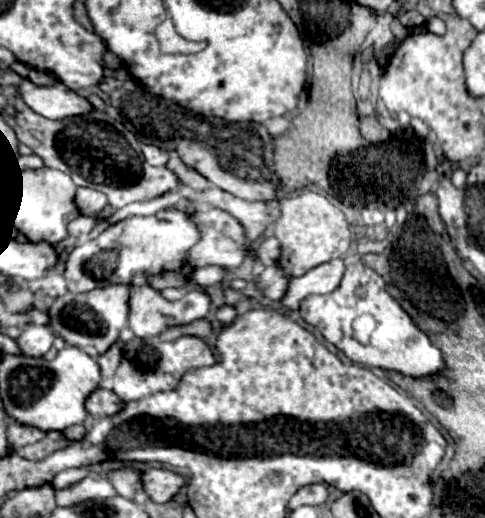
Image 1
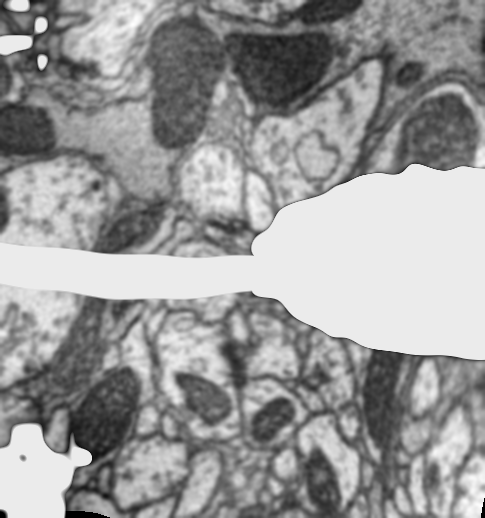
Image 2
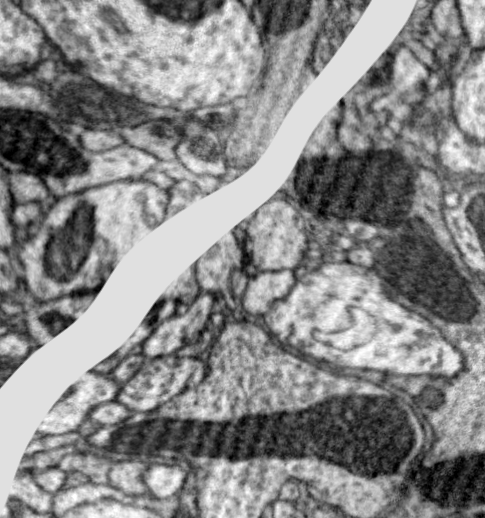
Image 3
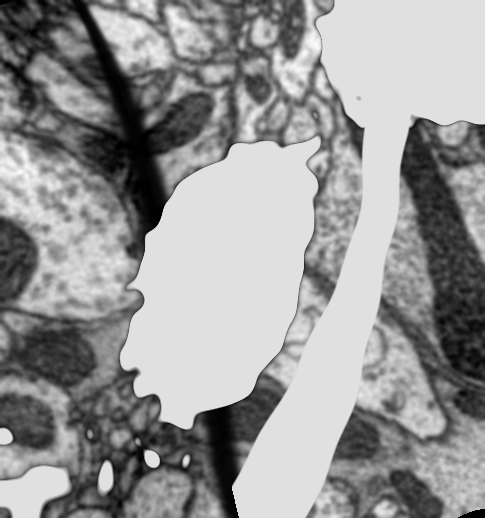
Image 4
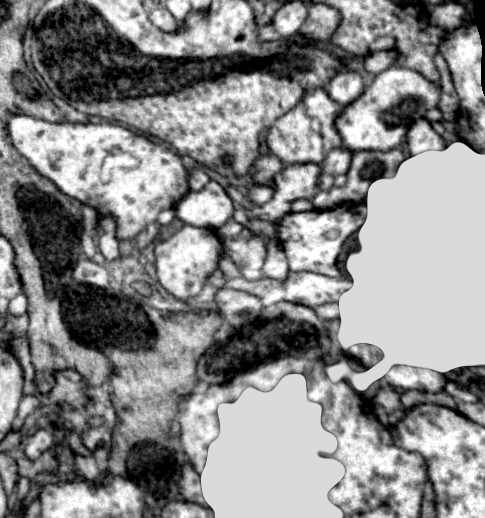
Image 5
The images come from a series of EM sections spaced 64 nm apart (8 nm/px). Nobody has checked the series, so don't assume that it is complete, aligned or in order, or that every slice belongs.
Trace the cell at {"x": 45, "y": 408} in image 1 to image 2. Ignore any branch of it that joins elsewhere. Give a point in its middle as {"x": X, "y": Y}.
{"x": 334, "y": 467}

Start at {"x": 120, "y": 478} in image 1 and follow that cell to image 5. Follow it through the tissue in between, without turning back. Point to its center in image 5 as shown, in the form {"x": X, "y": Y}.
{"x": 322, "y": 20}

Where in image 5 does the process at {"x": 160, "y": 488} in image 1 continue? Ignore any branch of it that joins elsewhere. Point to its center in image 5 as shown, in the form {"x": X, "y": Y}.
{"x": 292, "y": 13}

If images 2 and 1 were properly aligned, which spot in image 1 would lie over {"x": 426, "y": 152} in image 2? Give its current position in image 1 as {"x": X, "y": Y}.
{"x": 384, "y": 430}

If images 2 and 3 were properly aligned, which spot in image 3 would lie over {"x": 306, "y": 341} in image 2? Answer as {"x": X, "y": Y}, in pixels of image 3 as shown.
{"x": 183, "y": 352}

